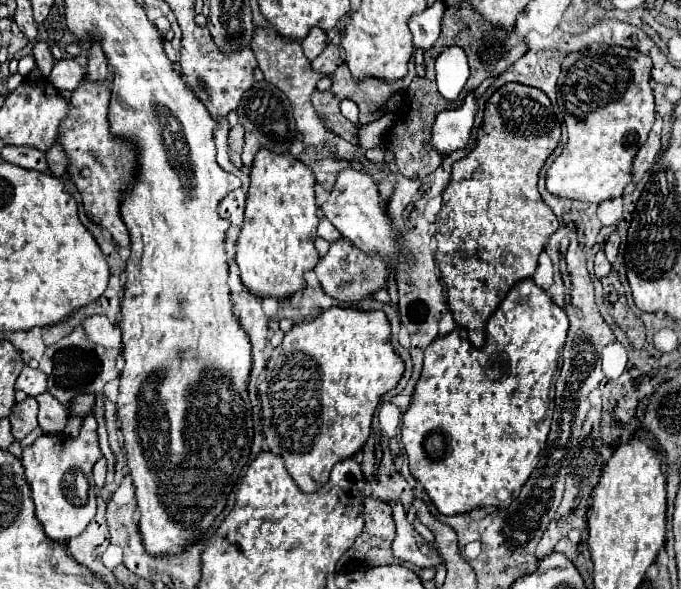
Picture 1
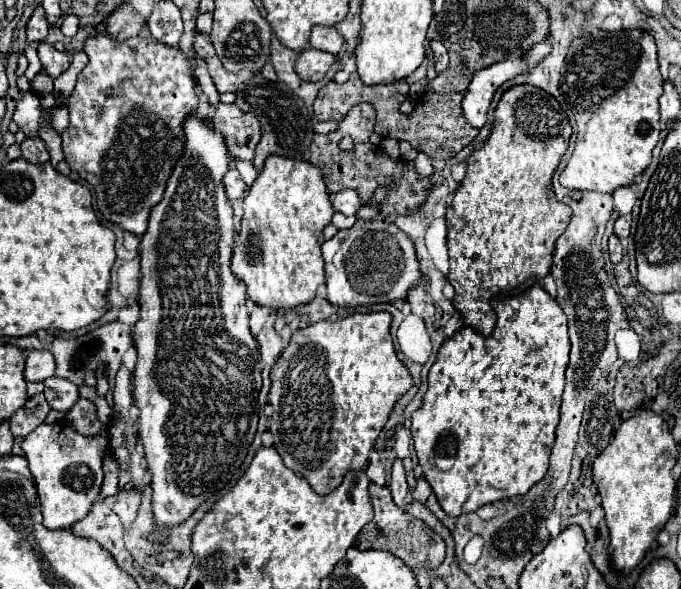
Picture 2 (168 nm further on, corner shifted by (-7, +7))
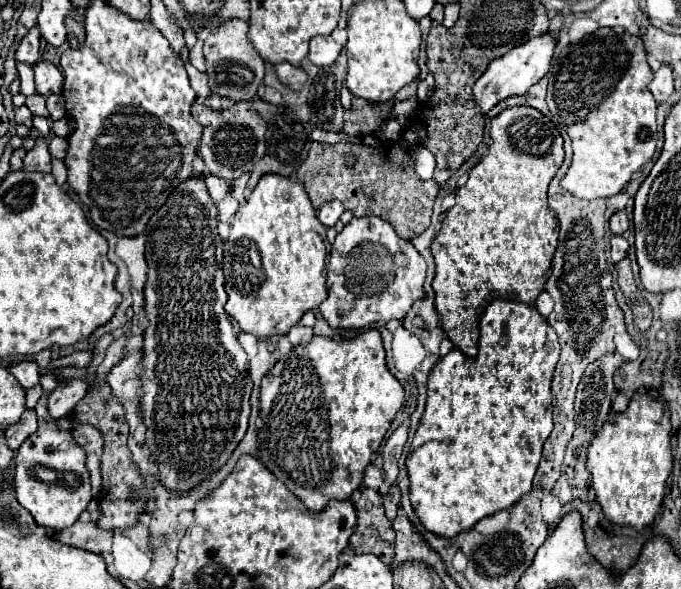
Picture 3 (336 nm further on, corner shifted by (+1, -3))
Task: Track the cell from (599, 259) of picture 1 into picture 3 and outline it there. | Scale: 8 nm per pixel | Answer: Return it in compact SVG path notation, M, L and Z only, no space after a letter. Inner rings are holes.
M614 235L610 243L612 243L612 263L618 263L628 251L628 241L622 235Z

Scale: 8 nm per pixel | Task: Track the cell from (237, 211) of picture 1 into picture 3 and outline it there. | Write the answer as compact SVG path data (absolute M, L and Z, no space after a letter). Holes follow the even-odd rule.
M208 175L206 177L206 187L208 187L208 193L210 193L210 197L214 199L214 201L220 201L220 199L224 199L226 197L226 193L228 193L228 181L226 179L222 179L222 177L216 177L216 175Z

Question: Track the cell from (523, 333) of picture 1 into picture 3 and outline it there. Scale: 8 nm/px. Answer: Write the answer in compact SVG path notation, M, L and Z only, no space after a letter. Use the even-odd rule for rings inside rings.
M496 299L486 307L479 332L476 357L466 357L452 349L432 369L426 411L406 459L412 507L420 523L440 537L470 531L480 519L512 507L526 495L540 463L542 445L552 431L550 383L560 355L556 331L534 305Z

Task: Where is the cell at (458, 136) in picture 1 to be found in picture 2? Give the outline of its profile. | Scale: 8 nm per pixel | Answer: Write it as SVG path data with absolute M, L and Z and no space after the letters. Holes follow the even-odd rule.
M508 57L486 69L476 71L476 75L472 77L472 83L468 85L464 101L462 101L462 113L468 125L472 125L474 129L480 129L486 123L486 111L488 111L488 105L496 89L504 81L512 79L514 75L526 73L526 71L528 67L524 65L522 57Z

